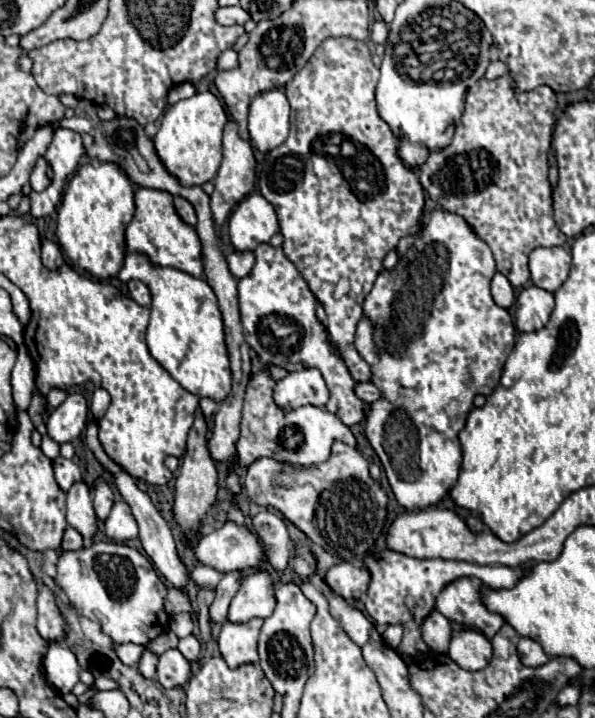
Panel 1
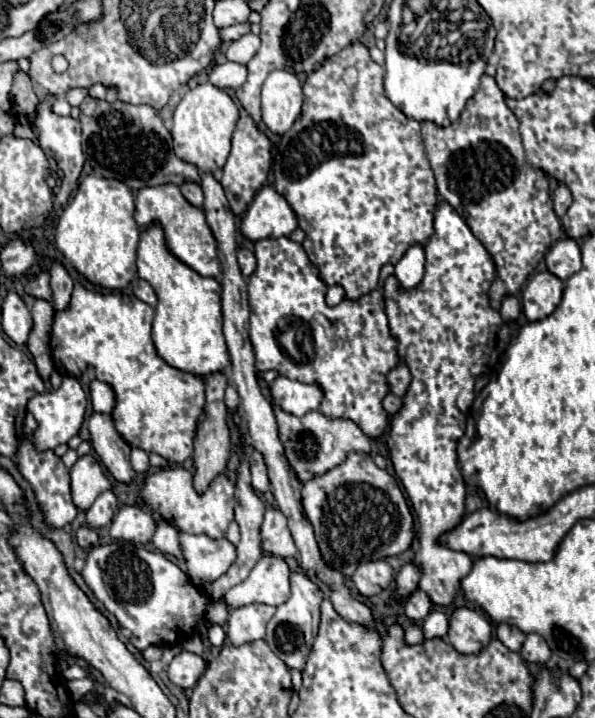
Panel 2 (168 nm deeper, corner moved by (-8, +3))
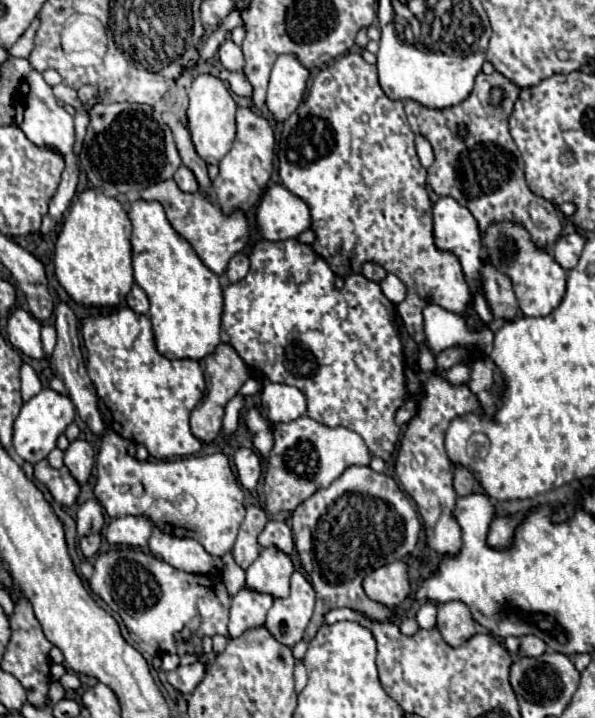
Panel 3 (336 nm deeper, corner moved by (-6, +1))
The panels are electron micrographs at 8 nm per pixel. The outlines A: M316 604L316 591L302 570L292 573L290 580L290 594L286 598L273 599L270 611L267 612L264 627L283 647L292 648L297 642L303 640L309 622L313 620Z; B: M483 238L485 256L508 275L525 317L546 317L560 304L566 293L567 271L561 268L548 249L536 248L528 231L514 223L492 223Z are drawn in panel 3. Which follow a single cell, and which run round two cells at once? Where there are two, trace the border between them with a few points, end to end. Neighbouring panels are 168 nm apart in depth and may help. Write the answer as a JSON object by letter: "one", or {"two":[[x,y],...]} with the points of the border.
{"A":"one","B":"one"}

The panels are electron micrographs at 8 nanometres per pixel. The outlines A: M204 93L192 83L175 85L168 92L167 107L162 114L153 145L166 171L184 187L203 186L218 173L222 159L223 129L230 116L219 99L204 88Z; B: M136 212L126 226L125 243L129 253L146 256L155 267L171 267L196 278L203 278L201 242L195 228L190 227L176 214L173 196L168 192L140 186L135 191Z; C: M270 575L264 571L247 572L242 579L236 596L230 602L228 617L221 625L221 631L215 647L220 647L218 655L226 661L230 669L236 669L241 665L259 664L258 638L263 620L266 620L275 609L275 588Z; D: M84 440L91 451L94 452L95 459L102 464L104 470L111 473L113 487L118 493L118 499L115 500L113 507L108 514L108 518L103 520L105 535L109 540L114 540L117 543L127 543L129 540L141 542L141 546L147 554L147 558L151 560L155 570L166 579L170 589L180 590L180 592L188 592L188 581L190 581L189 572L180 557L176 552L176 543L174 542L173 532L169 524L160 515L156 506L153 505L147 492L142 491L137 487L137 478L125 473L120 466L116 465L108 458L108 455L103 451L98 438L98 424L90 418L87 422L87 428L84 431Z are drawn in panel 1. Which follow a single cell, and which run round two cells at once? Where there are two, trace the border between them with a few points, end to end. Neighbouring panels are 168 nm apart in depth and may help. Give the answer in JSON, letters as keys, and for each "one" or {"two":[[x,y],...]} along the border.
{"A":{"two":[[198,89],[192,96],[167,106]]},"B":"one","C":{"two":[[226,620],[237,623],[254,617],[259,617],[262,620]]},"D":{"two":[[119,498],[131,508],[138,528],[138,539]]}}

